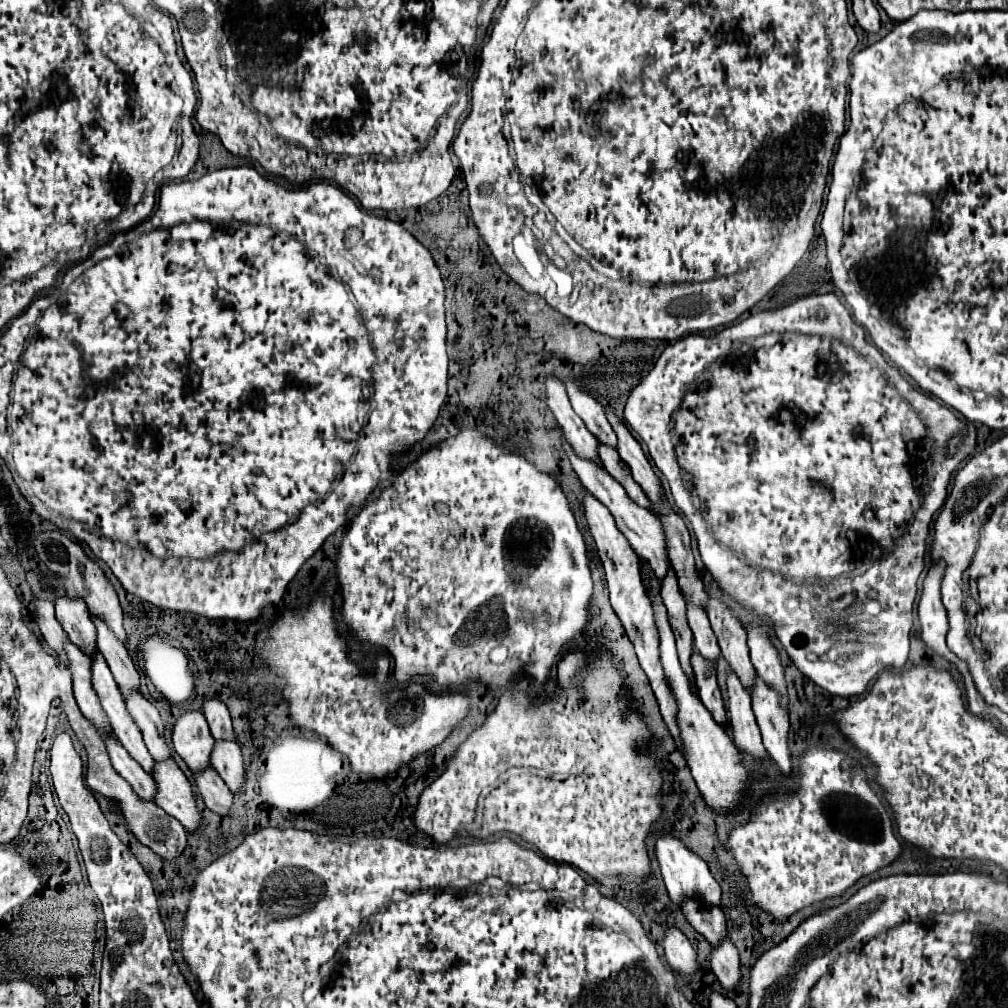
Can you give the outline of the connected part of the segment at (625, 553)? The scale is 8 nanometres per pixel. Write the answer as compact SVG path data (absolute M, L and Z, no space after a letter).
M585 492L585 496L583 496L583 510L585 510L589 532L591 532L593 540L595 540L595 546L597 546L597 554L599 554L599 558L603 562L603 568L605 568L605 578L607 578L607 586L609 586L609 594L611 594L611 606L613 606L615 614L619 616L619 620L621 620L629 640L633 642L633 648L635 648L635 654L639 658L639 664L645 670L645 674L647 674L647 678L651 682L651 688L653 688L653 692L657 696L657 702L661 706L663 720L665 720L667 728L671 730L673 738L679 744L679 728L677 728L677 722L675 722L675 714L677 714L675 700L673 700L673 694L671 694L669 686L665 684L663 668L659 664L659 636L657 636L657 628L655 628L655 622L653 622L651 604L649 604L645 586L641 582L639 558L631 550L627 538L617 530L615 520L609 514L609 510L599 500L595 500L593 494Z

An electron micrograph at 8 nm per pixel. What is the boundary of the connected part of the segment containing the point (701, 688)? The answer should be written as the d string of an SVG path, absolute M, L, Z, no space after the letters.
M699 652L691 654L691 666L693 666L695 686L697 686L699 698L703 698L705 706L709 706L713 718L717 718L717 722L721 726L725 726L727 714L725 714L725 706L723 706L723 700L721 700L717 680L715 680L715 666L709 660L705 660Z

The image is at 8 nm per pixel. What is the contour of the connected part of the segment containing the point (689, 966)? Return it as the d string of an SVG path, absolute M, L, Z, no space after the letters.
M671 926L665 930L663 948L665 948L665 958L671 964L673 972L677 972L689 982L697 972L697 956L687 936L677 926Z

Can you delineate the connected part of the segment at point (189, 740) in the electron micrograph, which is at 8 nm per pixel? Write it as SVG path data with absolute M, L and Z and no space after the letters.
M199 710L183 712L177 718L173 726L173 746L191 770L203 770L209 766L213 736L209 732L205 716Z

